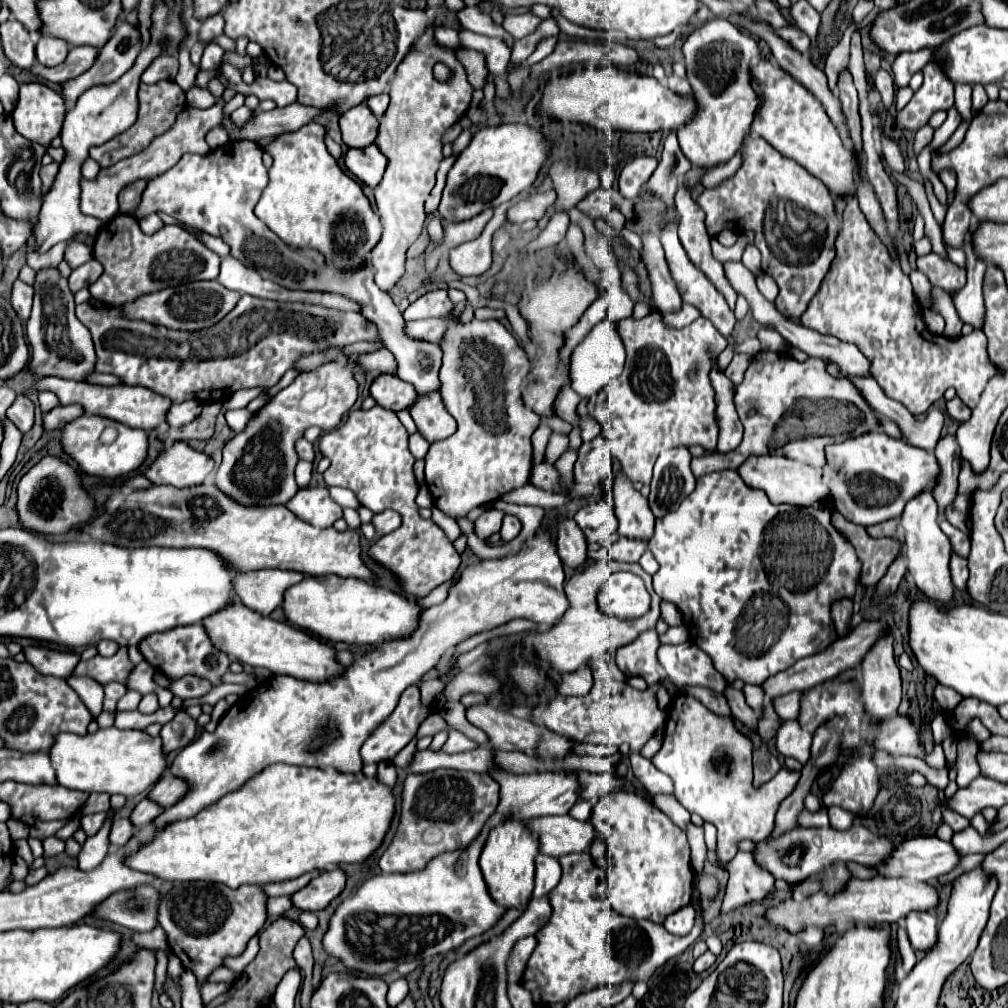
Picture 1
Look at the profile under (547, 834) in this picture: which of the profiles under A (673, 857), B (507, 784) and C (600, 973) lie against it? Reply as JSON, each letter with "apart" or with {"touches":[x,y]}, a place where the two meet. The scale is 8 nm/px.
{"A":{"touches":[592,824]},"B":{"touches":[548,815]},"C":{"touches":[572,852]}}

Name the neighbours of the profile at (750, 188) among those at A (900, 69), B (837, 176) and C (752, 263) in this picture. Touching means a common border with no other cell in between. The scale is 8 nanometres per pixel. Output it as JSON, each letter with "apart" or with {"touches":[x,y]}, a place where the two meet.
{"A":"apart","B":{"touches":[796,162]},"C":{"touches":[760,255]}}

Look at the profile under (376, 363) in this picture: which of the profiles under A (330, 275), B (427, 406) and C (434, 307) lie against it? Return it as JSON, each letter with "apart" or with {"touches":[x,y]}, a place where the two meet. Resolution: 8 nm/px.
{"A":{"touches":[392,356]},"B":"apart","C":"apart"}

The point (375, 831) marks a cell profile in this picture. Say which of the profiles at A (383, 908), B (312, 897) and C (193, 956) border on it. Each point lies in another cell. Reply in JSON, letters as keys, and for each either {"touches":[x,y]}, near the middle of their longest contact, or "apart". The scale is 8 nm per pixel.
{"A":"apart","B":{"touches":[326,871]},"C":{"touches":[218,883]}}

